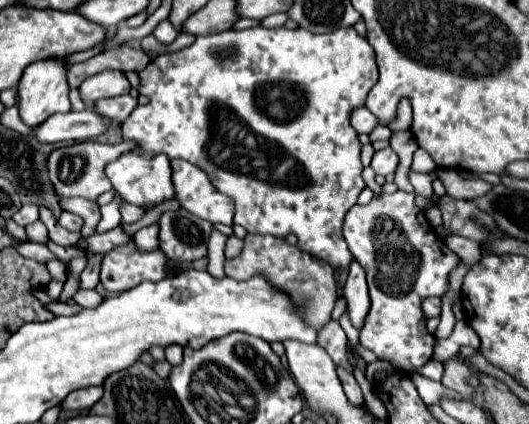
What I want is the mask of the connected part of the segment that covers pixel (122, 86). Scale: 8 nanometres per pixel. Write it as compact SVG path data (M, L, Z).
M119 70L101 72L97 76L91 76L89 80L85 80L85 84L79 86L81 100L89 108L93 108L95 102L101 98L113 98L113 96L121 96L127 92L129 92L129 82Z

